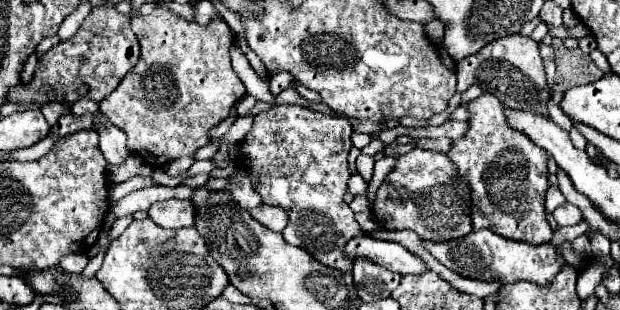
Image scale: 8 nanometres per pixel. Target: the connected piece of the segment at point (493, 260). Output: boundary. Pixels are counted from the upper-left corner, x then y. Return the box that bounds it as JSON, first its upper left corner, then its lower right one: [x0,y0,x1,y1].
[422,229,566,285]

